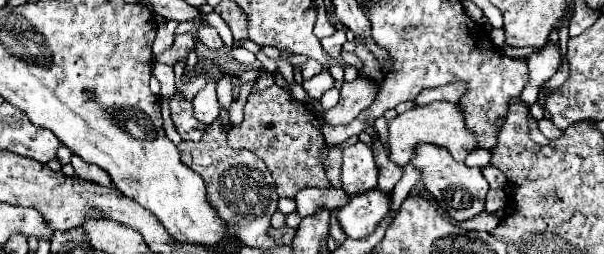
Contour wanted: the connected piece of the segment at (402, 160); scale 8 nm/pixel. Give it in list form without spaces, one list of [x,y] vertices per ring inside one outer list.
[[[432,102],[426,106],[416,106],[404,114],[398,114],[394,120],[388,122],[388,132],[390,132],[388,138],[390,160],[396,166],[406,166],[412,160],[418,144],[434,144],[446,148],[458,162],[464,162],[468,152],[476,148],[476,138],[466,130],[460,108],[456,108],[456,104],[450,102]]]

